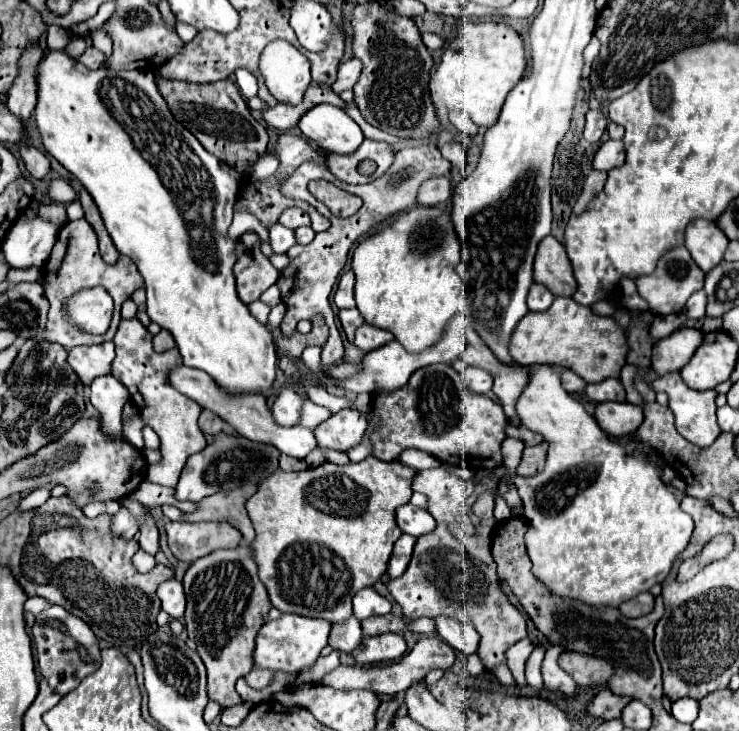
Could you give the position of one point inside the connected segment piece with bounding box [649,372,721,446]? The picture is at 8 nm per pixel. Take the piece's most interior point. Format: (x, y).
(694, 412)

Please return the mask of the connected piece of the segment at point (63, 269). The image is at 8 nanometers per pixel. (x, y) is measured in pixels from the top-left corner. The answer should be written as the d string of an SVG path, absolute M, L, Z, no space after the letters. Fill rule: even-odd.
M75 220L75 222L67 222L63 232L59 232L59 238L57 238L57 244L53 246L53 252L47 260L47 264L43 266L43 288L45 288L45 296L49 300L49 314L47 314L47 330L45 330L45 340L47 342L55 342L55 344L61 344L65 350L71 350L75 346L91 346L91 344L103 344L107 340L113 340L113 334L119 326L119 320L121 320L121 304L125 300L131 298L131 294L139 288L143 288L143 278L141 274L137 272L137 266L133 264L131 258L127 256L119 256L119 260L115 264L107 264L99 250L97 250L97 244L95 244L95 232L91 228L91 224L87 224L87 220ZM61 244L65 244L65 254L63 254L63 260L61 264L57 266L57 256L61 256ZM93 286L103 286L111 298L115 300L115 310L113 310L113 320L111 320L111 326L105 334L101 336L91 336L91 334L83 334L79 330L71 330L65 322L63 322L63 316L61 316L61 304L65 302L65 298L69 294L73 294L75 290L79 288L93 288Z

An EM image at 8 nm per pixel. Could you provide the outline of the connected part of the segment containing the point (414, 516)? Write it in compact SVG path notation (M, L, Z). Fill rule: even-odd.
M403 504L395 510L395 518L397 518L397 526L405 532L405 534L411 534L411 536L423 536L423 534L429 534L433 528L435 528L435 520L433 516L423 510L423 508L417 508L413 504Z

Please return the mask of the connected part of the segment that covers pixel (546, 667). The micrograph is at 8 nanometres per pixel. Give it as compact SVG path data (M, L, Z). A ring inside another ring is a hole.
M553 646L545 652L545 660L543 660L543 666L541 666L543 682L549 690L561 690L565 696L575 696L577 694L577 684L557 664L559 654L561 654L561 648L553 648Z

